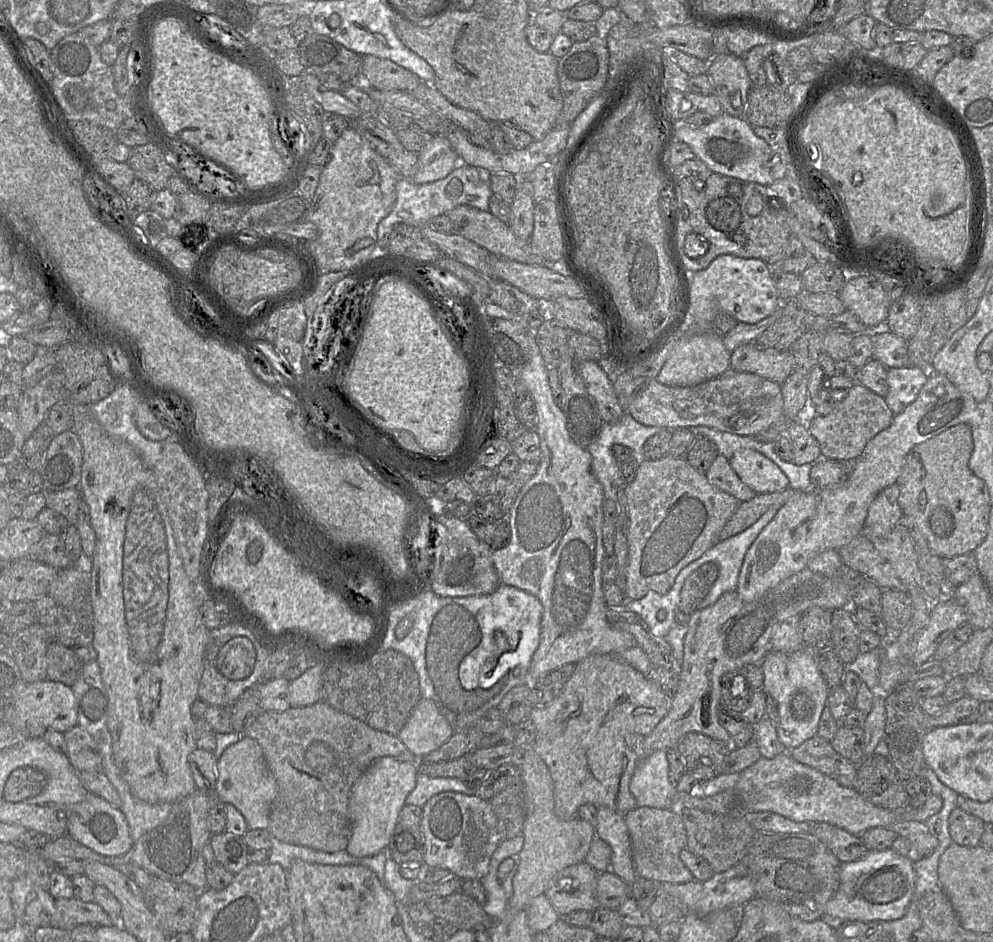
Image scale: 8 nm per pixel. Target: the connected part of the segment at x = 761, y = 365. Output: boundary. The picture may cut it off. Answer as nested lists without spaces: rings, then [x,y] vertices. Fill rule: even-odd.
[[[749,343],[731,353],[730,368],[736,372],[753,373],[782,385],[794,371],[795,360],[790,350],[759,350]]]

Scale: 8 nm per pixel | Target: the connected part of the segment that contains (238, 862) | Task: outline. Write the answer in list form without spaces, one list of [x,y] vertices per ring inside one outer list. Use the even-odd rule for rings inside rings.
[[[223,831],[219,834],[212,834],[210,844],[215,861],[234,875],[250,863],[247,858],[248,846],[243,836]]]

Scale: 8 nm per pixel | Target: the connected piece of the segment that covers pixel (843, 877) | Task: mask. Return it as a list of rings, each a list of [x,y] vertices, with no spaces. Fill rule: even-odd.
[[[891,847],[869,850],[859,860],[842,862],[839,888],[827,902],[821,919],[834,926],[834,921],[892,921],[902,918],[914,893],[916,874],[913,864],[914,862],[896,853]]]

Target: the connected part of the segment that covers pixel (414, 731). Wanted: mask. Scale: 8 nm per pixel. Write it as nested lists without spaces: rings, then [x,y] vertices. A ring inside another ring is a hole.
[[[421,697],[398,738],[417,758],[423,758],[439,749],[454,733],[436,703]]]

